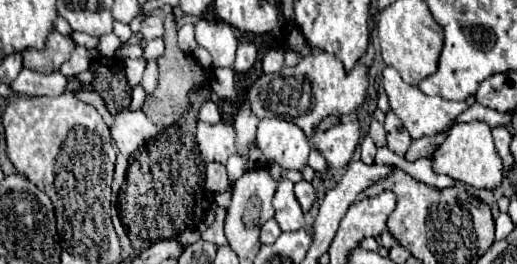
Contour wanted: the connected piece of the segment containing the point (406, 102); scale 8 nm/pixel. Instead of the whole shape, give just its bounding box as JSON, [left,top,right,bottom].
[383,66,467,138]

